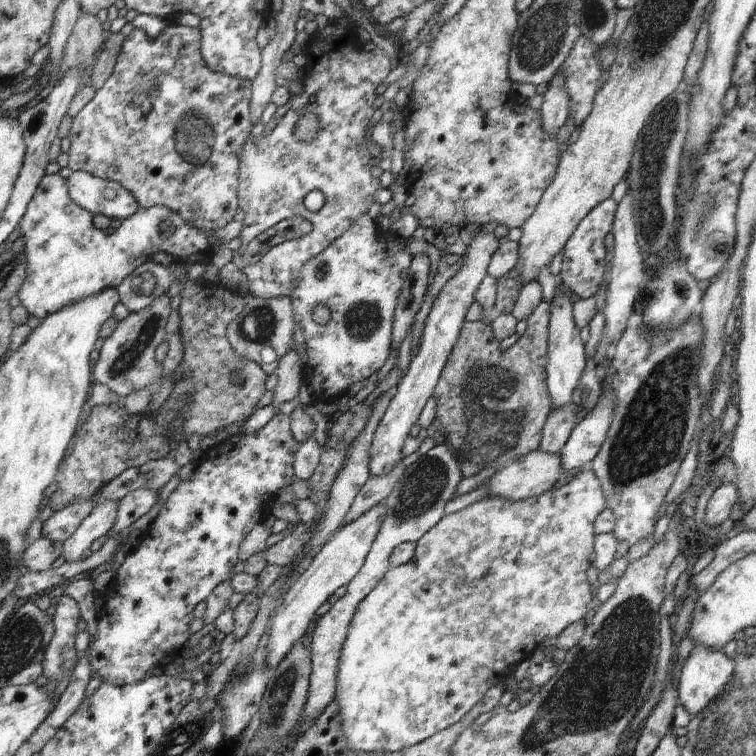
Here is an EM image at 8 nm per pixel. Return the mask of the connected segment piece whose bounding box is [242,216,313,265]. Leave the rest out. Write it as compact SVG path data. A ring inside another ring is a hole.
M293 216L281 220L278 224L270 227L256 237L252 243L242 252L243 262L251 265L255 261L260 260L274 246L306 236L313 229L312 223L304 217Z

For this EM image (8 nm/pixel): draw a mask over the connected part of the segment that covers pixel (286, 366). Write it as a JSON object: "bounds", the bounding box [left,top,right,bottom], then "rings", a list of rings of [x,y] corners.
{"bounds":[271,349,302,412],"rings":[[[290,349],[280,360],[275,370],[278,381],[273,388],[274,397],[271,404],[276,412],[280,411],[280,405],[289,400],[297,401],[300,389],[302,361],[298,351]]]}

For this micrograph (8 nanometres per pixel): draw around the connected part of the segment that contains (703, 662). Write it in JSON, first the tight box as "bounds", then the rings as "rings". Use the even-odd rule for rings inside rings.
{"bounds":[678,645,735,716],"rings":[[[703,645],[693,647],[684,662],[680,680],[678,680],[679,702],[692,716],[696,716],[706,708],[707,704],[710,704],[710,700],[722,692],[722,689],[732,680],[734,673],[735,662],[723,650],[716,651]]]}

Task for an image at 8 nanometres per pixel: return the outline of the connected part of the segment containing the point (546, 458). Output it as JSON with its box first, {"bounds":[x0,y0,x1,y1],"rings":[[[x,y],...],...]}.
{"bounds":[484,449,563,501],"rings":[[[536,449],[511,461],[506,468],[492,474],[490,478],[486,478],[484,485],[487,485],[489,488],[488,496],[500,496],[506,500],[517,501],[553,489],[562,472],[563,464],[561,463],[560,453],[547,453]]]}

